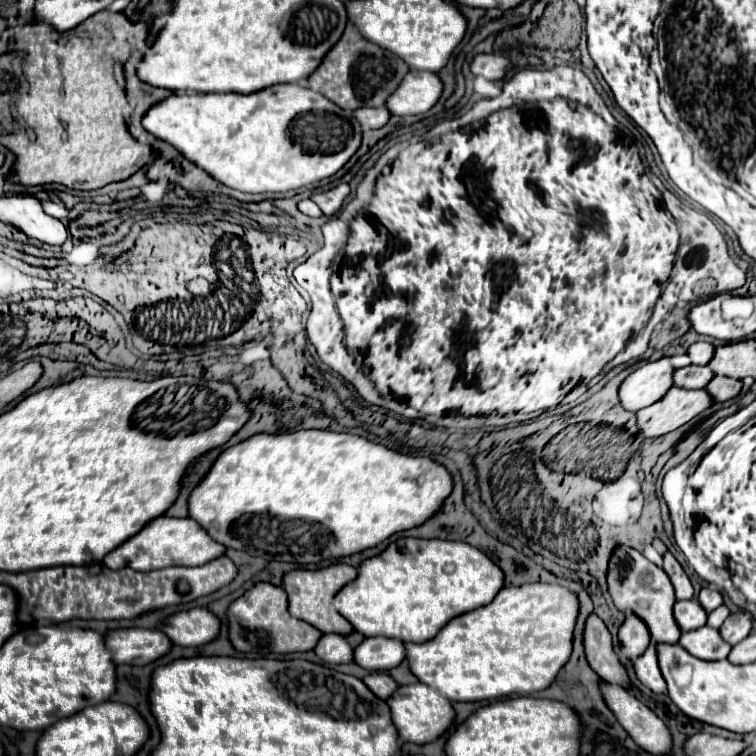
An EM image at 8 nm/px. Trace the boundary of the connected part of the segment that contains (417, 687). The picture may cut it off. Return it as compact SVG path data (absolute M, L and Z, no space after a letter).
M414 683L414 685L400 685L392 697L386 699L392 715L392 723L396 725L396 731L402 741L412 741L412 743L430 743L438 735L442 735L452 719L454 719L454 709L452 703L438 695L432 687L426 687L424 683Z

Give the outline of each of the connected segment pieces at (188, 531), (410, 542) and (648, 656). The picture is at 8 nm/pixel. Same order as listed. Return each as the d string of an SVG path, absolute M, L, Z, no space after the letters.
M162 515L162 517L148 521L136 535L132 535L122 545L106 553L102 563L108 565L110 569L130 567L134 571L152 571L152 569L162 569L170 565L192 567L192 565L208 563L210 559L220 557L222 553L224 553L224 547L220 543L214 543L214 539L210 539L206 531L202 531L202 527L198 527L198 523L194 523L192 519L188 517L176 519L176 517Z
M396 537L388 547L358 565L358 575L346 583L334 595L334 607L338 613L354 627L356 633L364 637L390 637L400 641L420 643L434 637L434 633L444 627L452 617L462 615L470 609L490 603L500 591L504 581L502 571L476 547L462 541L442 541L442 539L416 539L416 537Z
M650 643L646 653L634 661L634 673L640 679L640 683L652 693L660 695L666 691L666 683L662 679L662 673L658 671L658 659L654 657L654 643Z

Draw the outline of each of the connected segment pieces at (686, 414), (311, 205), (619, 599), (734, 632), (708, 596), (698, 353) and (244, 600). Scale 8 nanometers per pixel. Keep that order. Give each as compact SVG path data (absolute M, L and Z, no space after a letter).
M672 387L660 401L636 411L636 425L644 437L666 435L712 405L706 391Z
M302 199L302 201L298 201L298 209L300 209L304 215L308 215L308 217L320 217L320 215L322 215L322 211L316 207L316 203L314 203L312 199Z
M618 545L614 547L610 561L608 561L608 573L606 573L606 583L608 583L608 593L612 597L612 603L618 611L626 613L632 611L636 617L640 617L648 631L650 639L656 643L676 643L678 635L678 625L674 623L672 617L672 605L674 605L674 591L668 575L650 563L640 551L628 547L628 545Z
M736 611L736 613L730 613L730 617L722 623L722 627L718 631L720 631L720 637L728 645L736 645L750 633L750 627L752 627L750 613Z
M706 585L706 587L700 591L700 595L698 595L698 603L702 605L704 611L710 613L710 611L714 611L716 607L722 605L722 593L720 593L716 587Z
M698 341L698 343L692 343L686 351L686 355L690 357L692 365L706 365L710 361L710 355L714 353L714 345L708 343L708 341Z
M256 583L248 589L242 597L232 601L226 609L228 617L228 641L240 653L254 653L254 655L270 655L270 653L296 653L296 651L310 651L318 641L318 633L306 621L290 617L286 611L286 593L282 587L270 583Z

